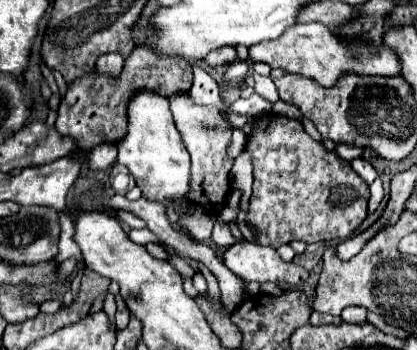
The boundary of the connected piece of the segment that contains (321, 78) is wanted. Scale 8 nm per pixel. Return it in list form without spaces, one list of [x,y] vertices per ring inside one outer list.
[[[320,23],[292,25],[276,41],[262,41],[260,45],[248,47],[248,57],[250,61],[262,61],[268,63],[270,67],[280,67],[288,73],[310,77],[318,81],[322,87],[332,87],[336,79],[346,71],[354,71],[358,75],[398,75],[400,71],[396,55],[392,55],[390,49],[348,45],[344,39],[336,37],[330,31],[330,27],[324,27]]]

